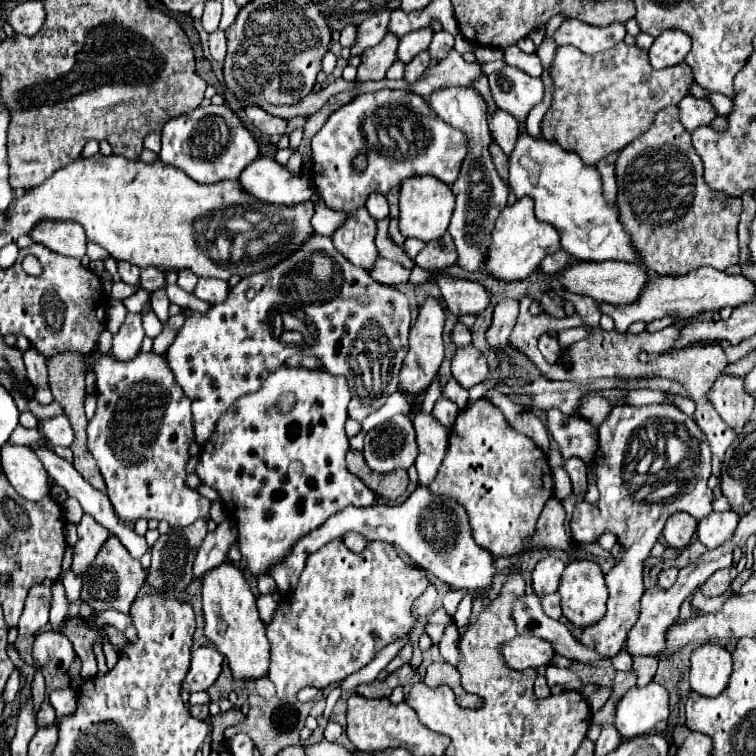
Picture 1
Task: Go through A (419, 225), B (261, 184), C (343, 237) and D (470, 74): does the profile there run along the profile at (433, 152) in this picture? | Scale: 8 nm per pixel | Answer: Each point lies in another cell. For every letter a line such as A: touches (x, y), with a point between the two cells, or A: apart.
A: touches (426, 174)
B: touches (312, 182)
C: touches (357, 210)
D: touches (417, 94)

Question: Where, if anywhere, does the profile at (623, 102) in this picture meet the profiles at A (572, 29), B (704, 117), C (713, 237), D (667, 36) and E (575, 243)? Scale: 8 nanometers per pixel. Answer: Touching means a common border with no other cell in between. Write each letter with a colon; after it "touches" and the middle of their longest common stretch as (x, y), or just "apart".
A: touches (585, 52)
B: touches (682, 98)
C: touches (648, 127)
D: touches (659, 68)
E: touches (568, 151)

